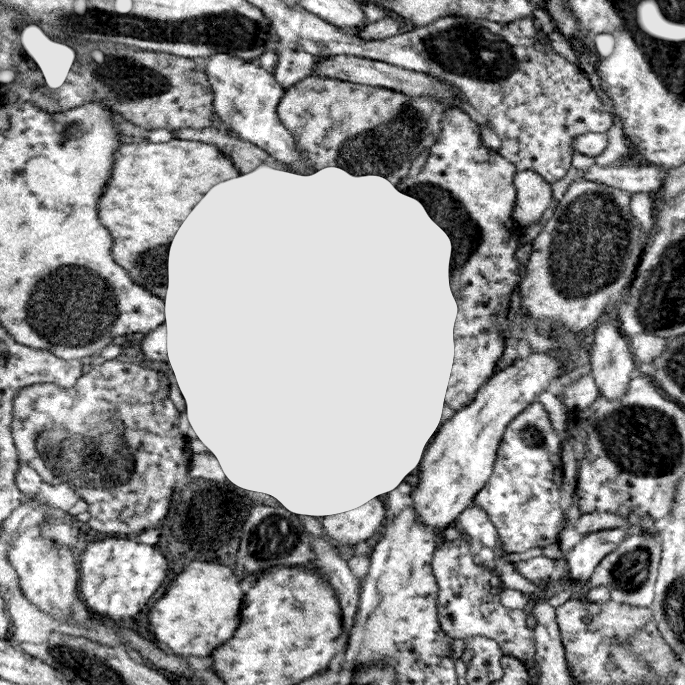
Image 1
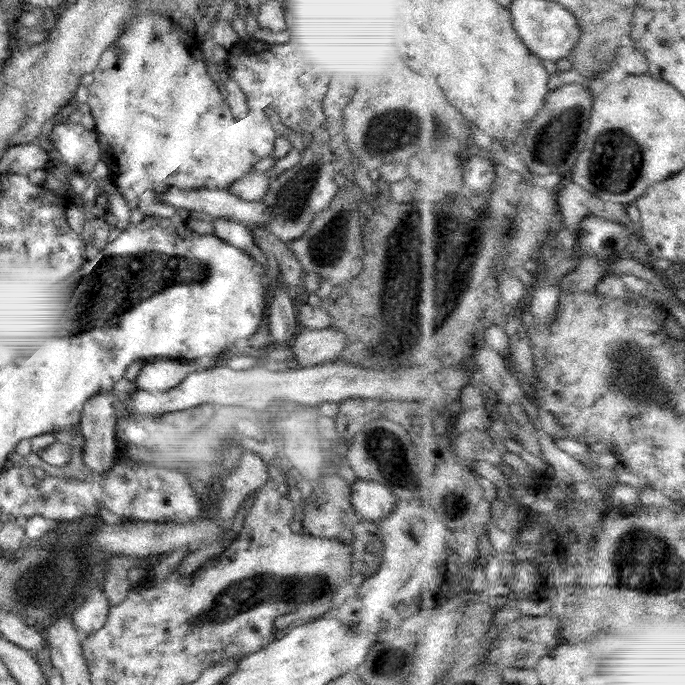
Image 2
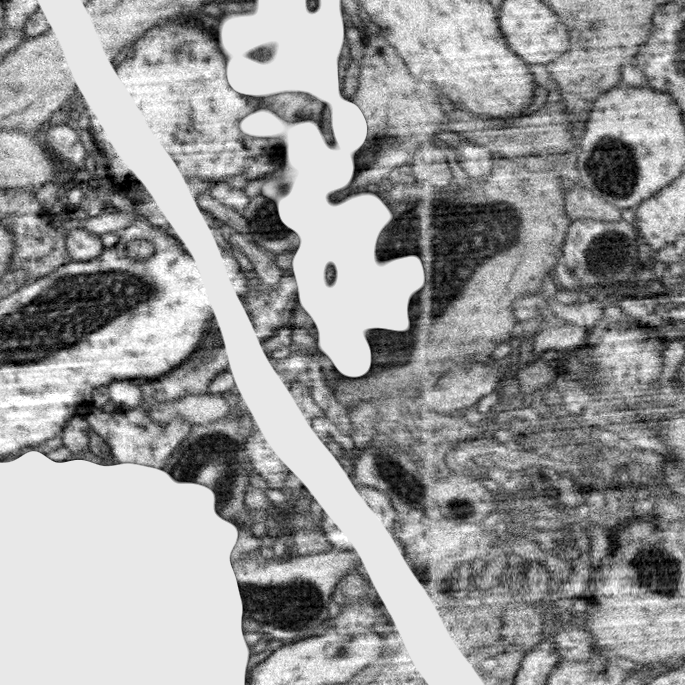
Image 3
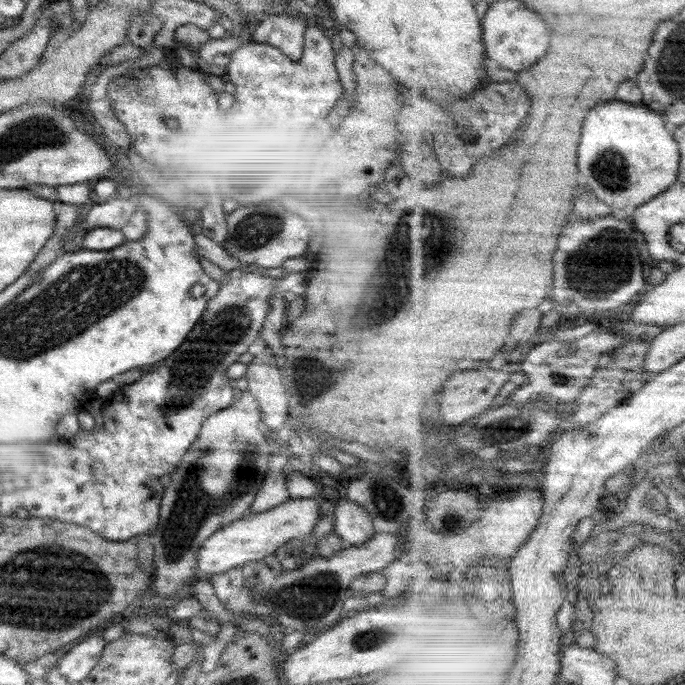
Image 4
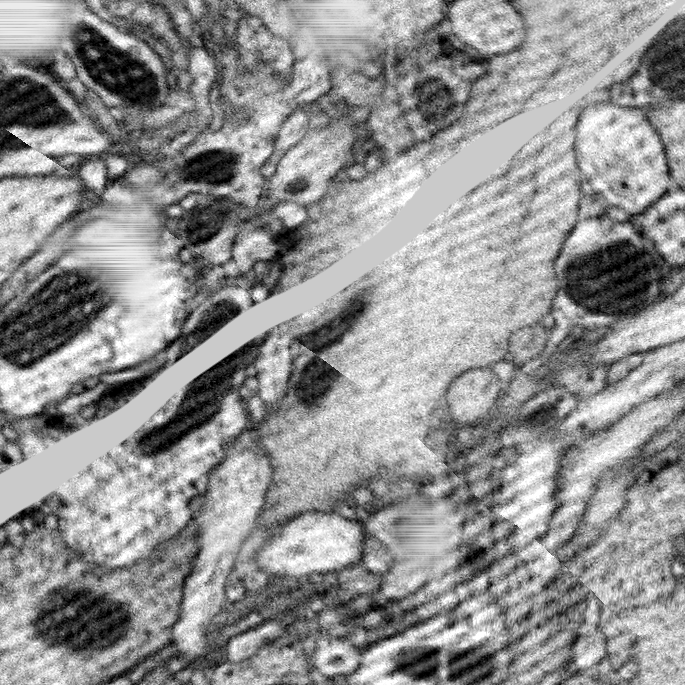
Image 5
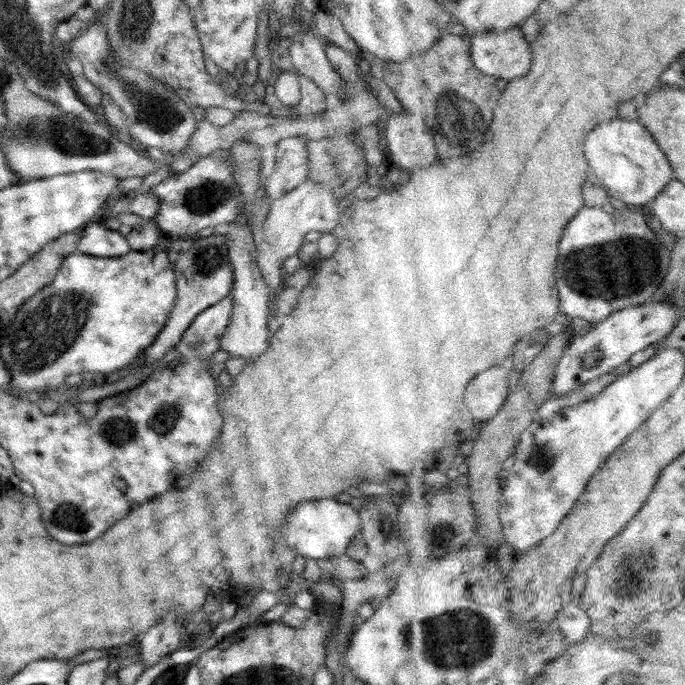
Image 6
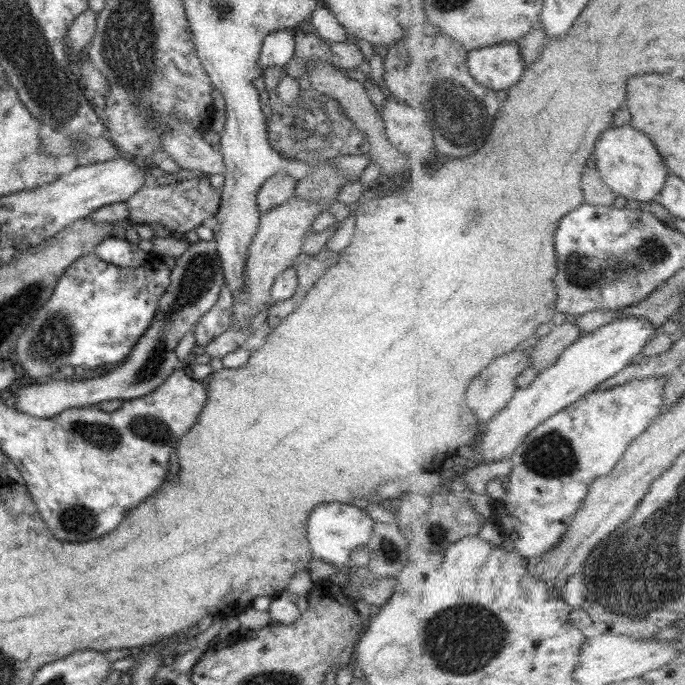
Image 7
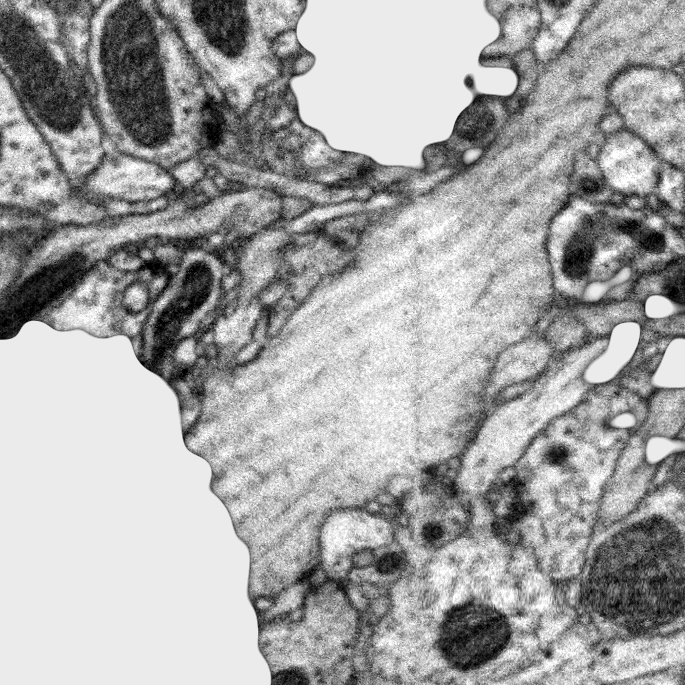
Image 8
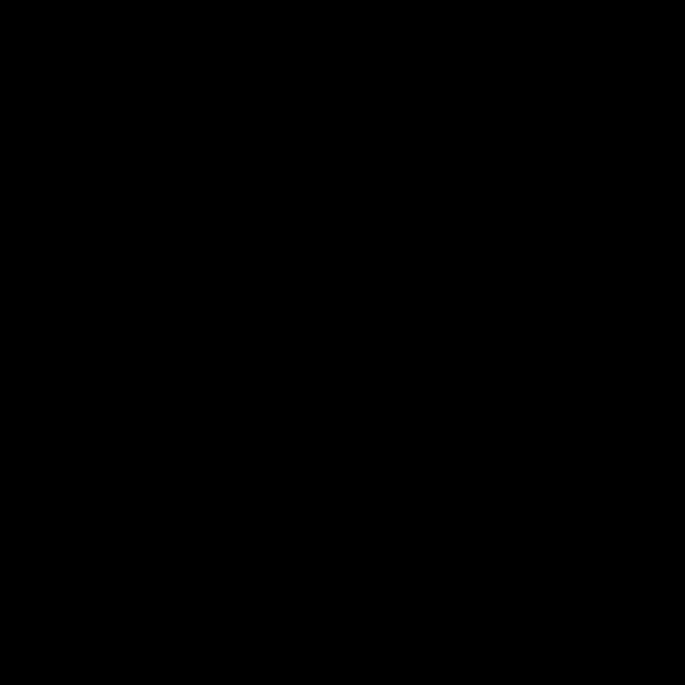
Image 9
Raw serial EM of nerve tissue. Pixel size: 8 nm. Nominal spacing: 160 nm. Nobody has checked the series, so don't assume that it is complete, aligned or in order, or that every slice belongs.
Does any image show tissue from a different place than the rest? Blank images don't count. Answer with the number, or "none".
1

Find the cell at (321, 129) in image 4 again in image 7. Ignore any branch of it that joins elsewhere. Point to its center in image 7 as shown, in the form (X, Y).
(277, 189)

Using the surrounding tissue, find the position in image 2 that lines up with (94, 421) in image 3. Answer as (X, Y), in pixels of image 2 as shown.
(116, 404)

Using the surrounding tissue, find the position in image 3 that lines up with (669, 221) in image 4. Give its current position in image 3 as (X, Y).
(675, 217)

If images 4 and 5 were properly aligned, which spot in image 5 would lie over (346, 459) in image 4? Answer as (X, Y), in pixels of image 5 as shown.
(364, 475)

